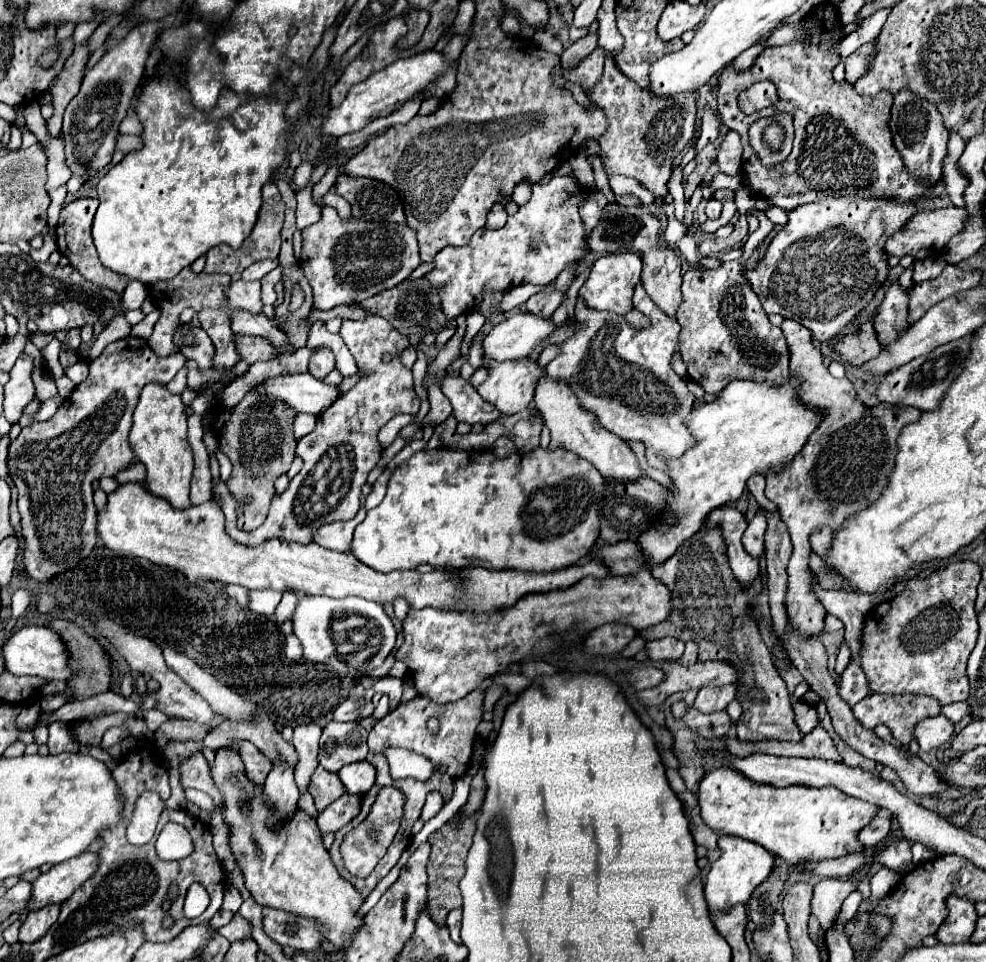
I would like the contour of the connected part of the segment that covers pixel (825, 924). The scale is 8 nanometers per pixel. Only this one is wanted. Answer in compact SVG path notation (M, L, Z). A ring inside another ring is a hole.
M823 879L813 887L813 899L811 899L811 911L819 919L821 927L827 931L831 929L843 899L846 899L851 891L855 891L859 881L850 879Z

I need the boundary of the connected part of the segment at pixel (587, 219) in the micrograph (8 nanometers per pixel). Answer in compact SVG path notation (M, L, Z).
M589 195L589 199L585 199L583 207L581 207L581 219L583 219L583 225L585 225L585 231L591 233L591 229L599 223L599 217L601 217L601 209L605 207L605 201L603 197L597 201L595 195Z

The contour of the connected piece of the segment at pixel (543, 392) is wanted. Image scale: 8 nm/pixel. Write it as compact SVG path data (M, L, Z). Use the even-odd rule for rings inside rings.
M549 345L543 349L543 353L539 355L539 365L541 365L541 379L537 383L535 389L535 399L533 399L533 407L539 411L539 415L543 415L545 425L551 431L551 443L549 443L549 451L555 449L565 449L565 451L573 451L579 457L587 459L589 463L593 463L603 477L607 479L617 479L617 481L633 481L639 479L643 475L635 453L627 447L627 443L613 435L611 431L607 431L605 427L599 425L599 421L595 419L595 415L591 415L591 411L579 407L579 399L575 399L575 393L571 391L571 387L567 387L567 381L561 379L551 379L545 371L547 361L551 361L557 355L557 345Z

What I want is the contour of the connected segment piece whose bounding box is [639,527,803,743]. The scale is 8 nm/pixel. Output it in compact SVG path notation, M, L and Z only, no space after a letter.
M707 527L697 531L697 535L693 535L691 539L687 539L685 543L679 545L679 549L661 565L651 569L651 575L655 579L659 579L665 587L671 589L671 615L653 627L647 627L643 631L639 631L639 637L643 637L645 641L649 639L663 639L663 637L677 637L679 641L695 641L699 651L699 661L727 661L729 665L737 667L737 683L733 683L737 687L737 701L743 707L743 713L737 721L737 737L741 741L765 741L765 739L775 739L775 741L801 741L801 733L795 725L793 719L793 709L791 709L791 697L789 691L785 687L785 681L779 677L771 653L767 649L767 645L761 639L759 627L755 623L751 605L755 601L755 597L761 593L763 583L761 583L761 575L749 585L743 587L727 561L727 549L725 549L725 541L723 541L723 533L719 527Z

